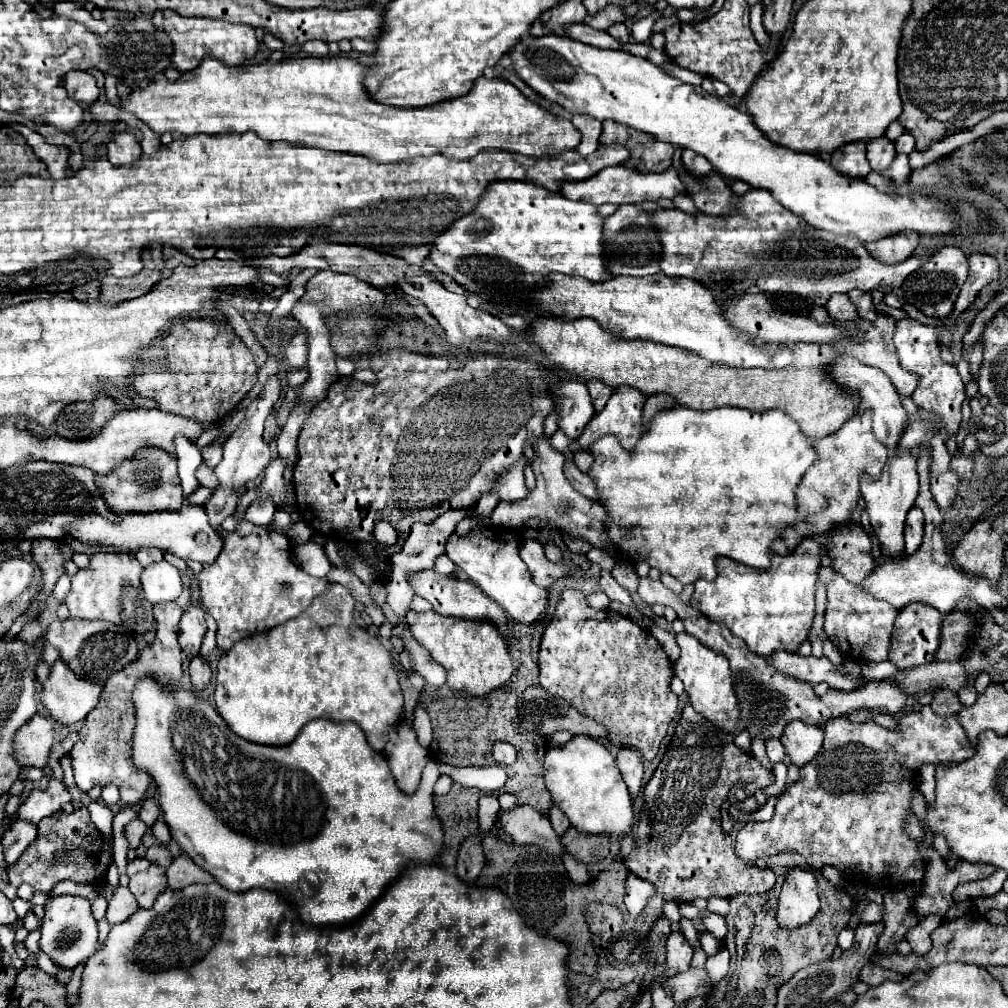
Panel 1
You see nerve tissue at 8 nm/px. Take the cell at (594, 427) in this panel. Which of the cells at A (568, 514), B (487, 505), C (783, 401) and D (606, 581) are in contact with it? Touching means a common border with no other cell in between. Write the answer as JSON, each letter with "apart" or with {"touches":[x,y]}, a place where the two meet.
{"A":"apart","B":"apart","C":{"touches":[634,388]},"D":"apart"}

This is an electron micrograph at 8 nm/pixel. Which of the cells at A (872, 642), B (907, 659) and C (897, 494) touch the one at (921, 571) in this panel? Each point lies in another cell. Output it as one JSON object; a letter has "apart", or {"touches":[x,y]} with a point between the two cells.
{"A":{"touches":[879,598]},"B":{"touches":[925,603]},"C":{"touches":[918,479]}}

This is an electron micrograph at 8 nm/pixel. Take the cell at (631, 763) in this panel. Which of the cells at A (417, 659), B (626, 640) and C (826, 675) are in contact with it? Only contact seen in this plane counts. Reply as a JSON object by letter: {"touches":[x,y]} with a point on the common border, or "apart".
{"A":"apart","B":{"touches":[634,748]},"C":"apart"}

